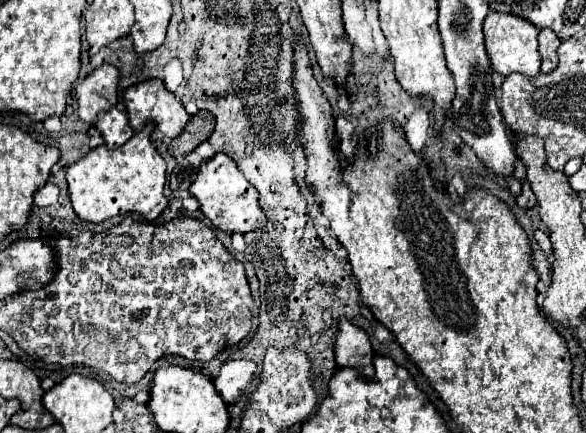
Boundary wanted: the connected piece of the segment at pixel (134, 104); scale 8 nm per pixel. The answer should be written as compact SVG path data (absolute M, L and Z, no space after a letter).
M148 79L148 81L142 81L138 85L132 85L128 87L124 93L124 103L126 103L126 111L128 111L128 119L130 119L130 125L134 131L140 131L146 123L154 123L154 131L152 131L152 143L154 147L160 151L162 159L168 163L168 171L174 169L176 161L174 157L168 155L168 143L182 133L184 125L188 123L190 115L184 111L182 103L174 97L174 93L170 93L164 83L160 79Z

